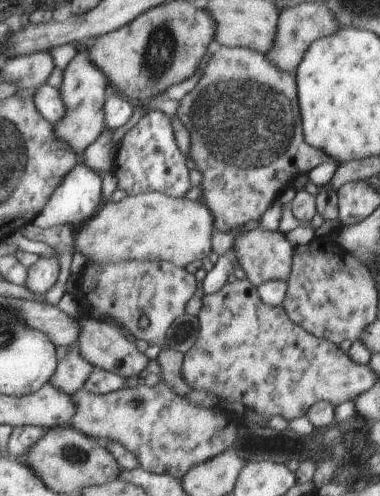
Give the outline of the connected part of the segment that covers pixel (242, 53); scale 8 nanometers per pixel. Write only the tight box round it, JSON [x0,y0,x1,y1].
[176,45,330,233]

